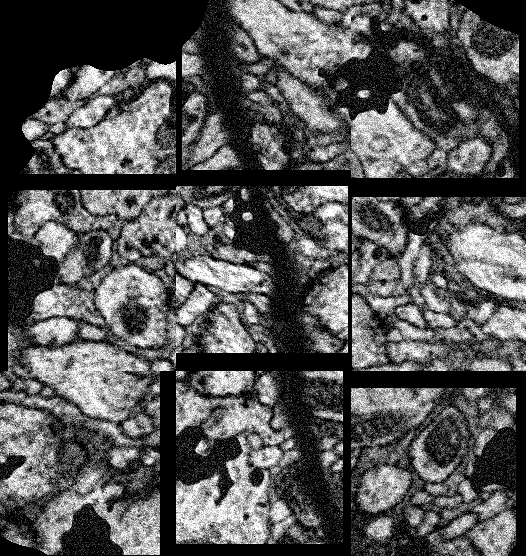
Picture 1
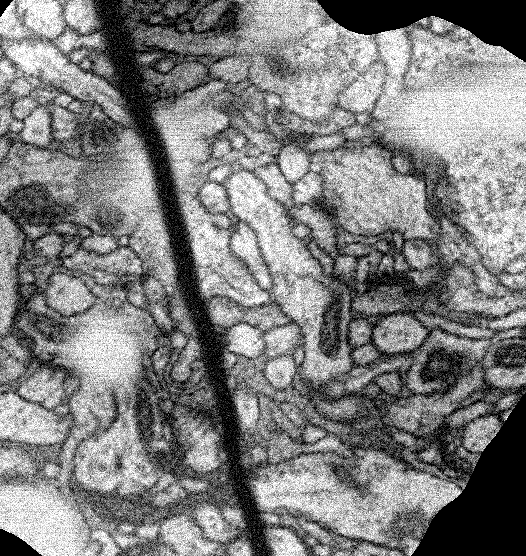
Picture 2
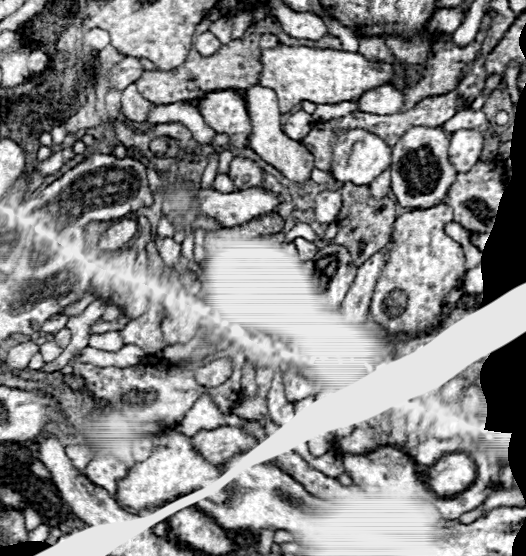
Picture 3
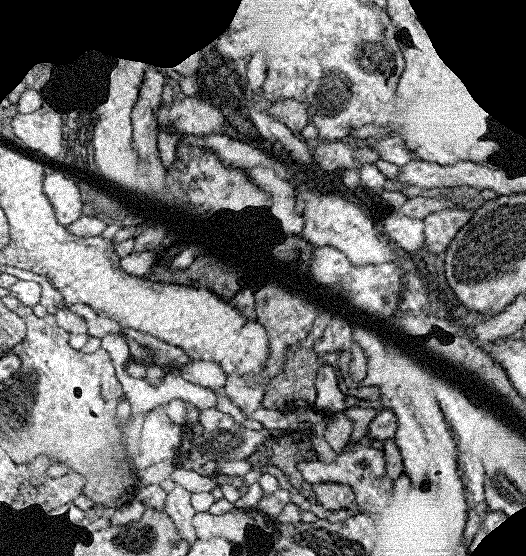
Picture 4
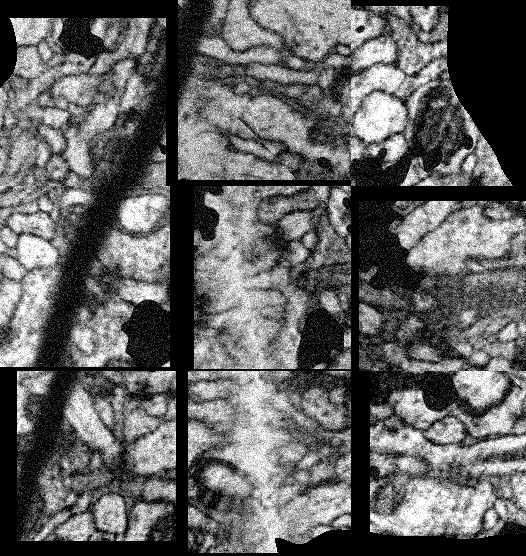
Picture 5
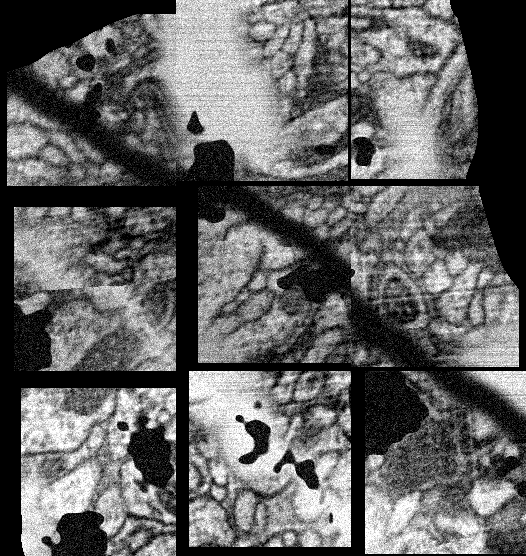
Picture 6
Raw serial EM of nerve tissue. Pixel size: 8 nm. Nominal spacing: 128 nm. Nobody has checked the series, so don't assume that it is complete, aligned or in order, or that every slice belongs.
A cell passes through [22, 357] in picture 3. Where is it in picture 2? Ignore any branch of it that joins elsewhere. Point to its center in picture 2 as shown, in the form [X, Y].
[50, 245]

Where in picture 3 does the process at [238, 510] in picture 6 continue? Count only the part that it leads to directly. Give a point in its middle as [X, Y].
[271, 145]

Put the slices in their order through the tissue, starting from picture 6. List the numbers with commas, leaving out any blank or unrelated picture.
6, 1, 3, 5, 2, 4

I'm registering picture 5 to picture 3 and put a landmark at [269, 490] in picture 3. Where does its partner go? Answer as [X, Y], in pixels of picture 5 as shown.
[287, 429]

